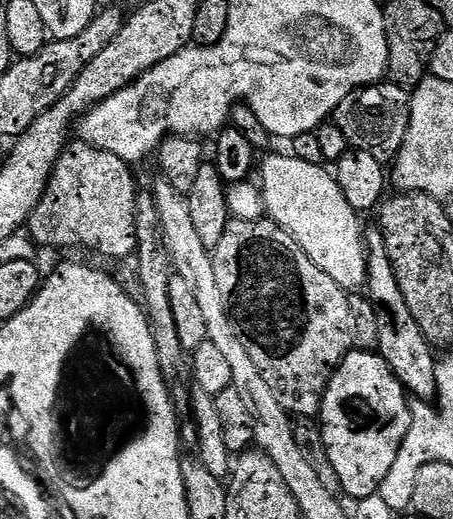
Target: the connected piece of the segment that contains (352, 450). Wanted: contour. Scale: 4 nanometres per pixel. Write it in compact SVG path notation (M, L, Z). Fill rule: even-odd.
M352 349L329 381L317 419L321 424L329 461L333 461L333 469L337 469L337 477L341 477L343 495L351 498L351 501L377 495L379 486L383 484L385 477L389 477L389 469L393 469L393 461L397 461L397 453L411 428L409 396L391 366L375 351Z

